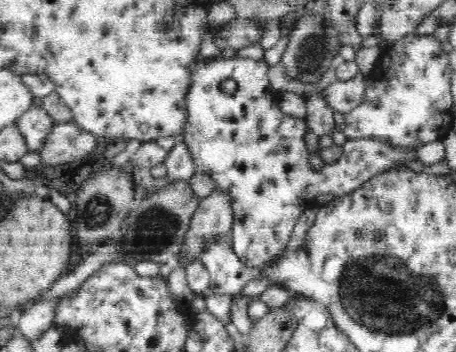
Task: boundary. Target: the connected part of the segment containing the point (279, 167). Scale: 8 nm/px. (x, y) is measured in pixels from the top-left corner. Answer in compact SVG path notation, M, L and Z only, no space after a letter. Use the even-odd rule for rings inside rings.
M248 57L231 59L215 58L211 62L196 62L190 72L187 109L189 110L189 135L184 134L184 142L189 146L198 171L214 177L217 190L229 190L233 193L235 225L230 232L231 245L240 260L250 268L256 268L264 262L272 261L286 248L290 235L298 220L298 202L302 200L324 199L327 194L336 198L364 189L372 180L382 178L390 171L408 169L408 164L419 160L417 147L390 144L376 138L348 140L342 146L342 158L332 166L326 164L319 171L310 166L310 151L306 147L308 125L305 119L282 116L278 101L268 88L268 65L264 60L256 61ZM234 79L238 88L235 95L226 95L219 86L223 80Z

